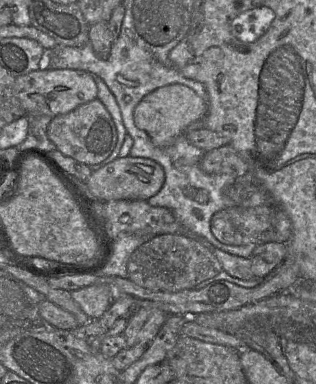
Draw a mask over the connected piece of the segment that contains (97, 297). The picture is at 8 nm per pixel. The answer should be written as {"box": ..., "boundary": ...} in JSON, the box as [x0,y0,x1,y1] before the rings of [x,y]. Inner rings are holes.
{"box":[70,284,114,319],"boundary":[[[107,284],[90,285],[70,292],[90,319],[99,319],[114,299],[114,293]]]}

